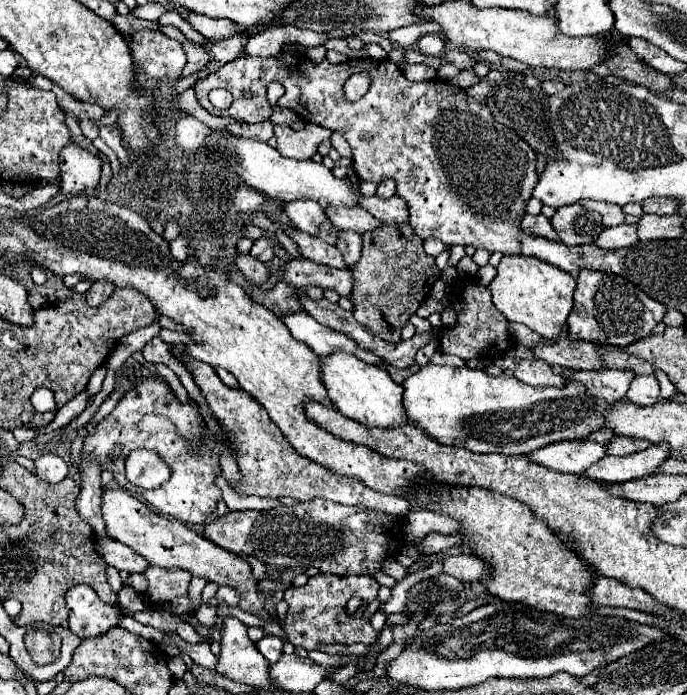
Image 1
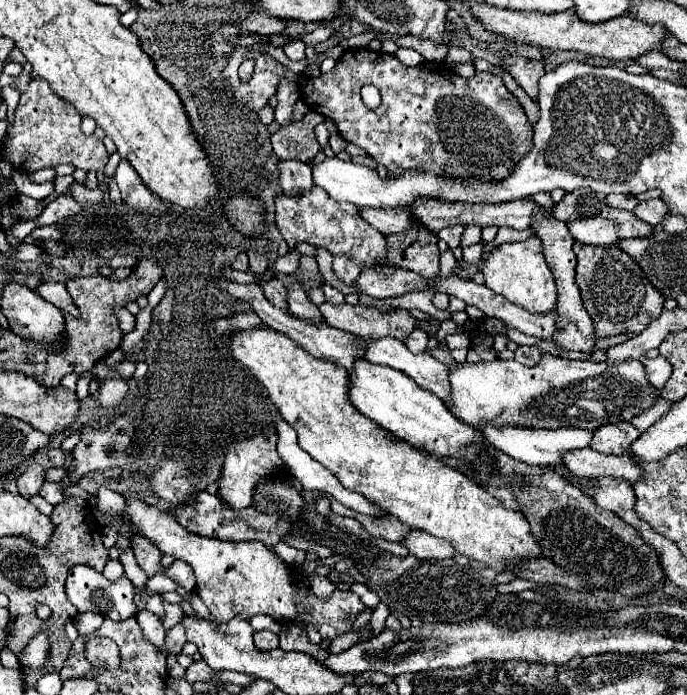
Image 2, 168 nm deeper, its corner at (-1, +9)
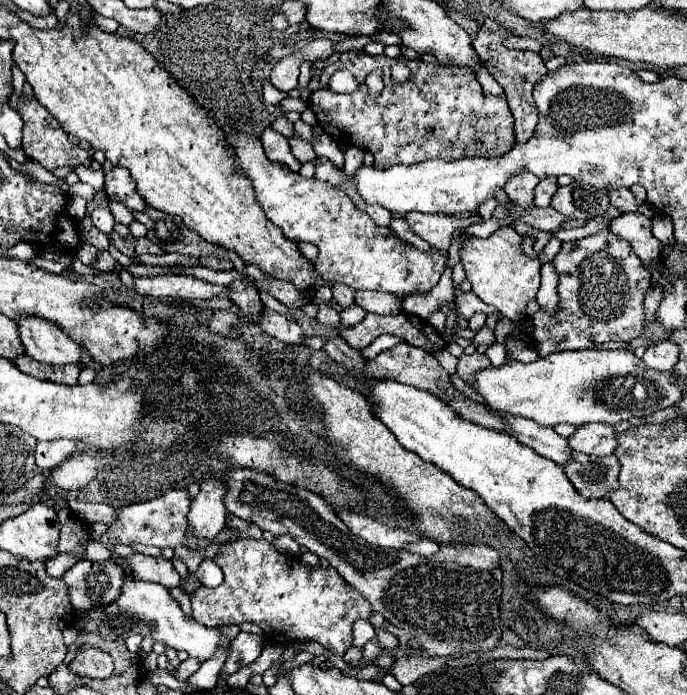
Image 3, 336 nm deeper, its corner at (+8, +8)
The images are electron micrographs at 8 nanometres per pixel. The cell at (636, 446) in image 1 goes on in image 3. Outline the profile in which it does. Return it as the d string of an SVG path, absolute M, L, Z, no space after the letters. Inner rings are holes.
M584 424L568 438L568 446L590 456L608 456L616 450L616 432L610 424Z

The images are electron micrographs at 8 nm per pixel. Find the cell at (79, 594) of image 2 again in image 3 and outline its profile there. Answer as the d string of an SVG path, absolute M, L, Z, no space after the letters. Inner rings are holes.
M80 560L74 564L62 578L68 584L70 602L76 610L100 608L114 602L122 588L122 570L116 566L116 560L90 562Z

